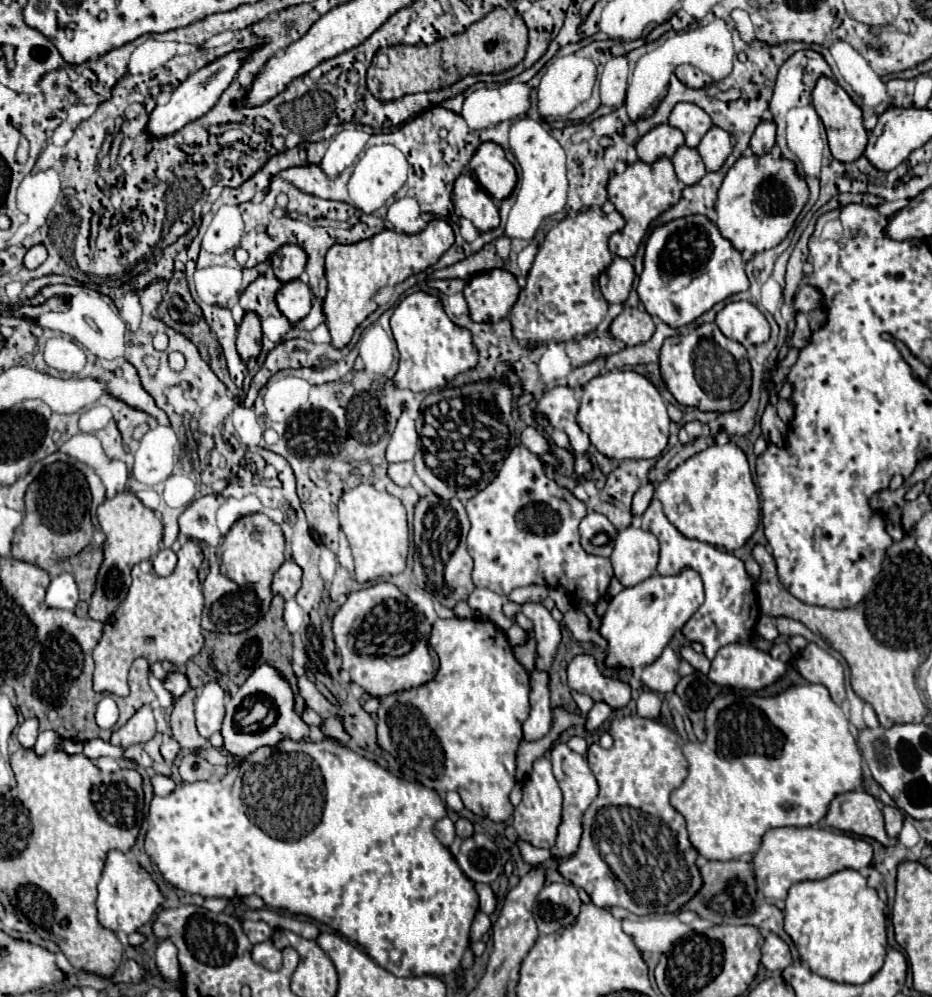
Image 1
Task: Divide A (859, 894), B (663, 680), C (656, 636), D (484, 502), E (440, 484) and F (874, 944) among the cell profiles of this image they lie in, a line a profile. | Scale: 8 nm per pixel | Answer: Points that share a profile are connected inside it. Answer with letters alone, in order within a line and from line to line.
A F
B
C
D
E

